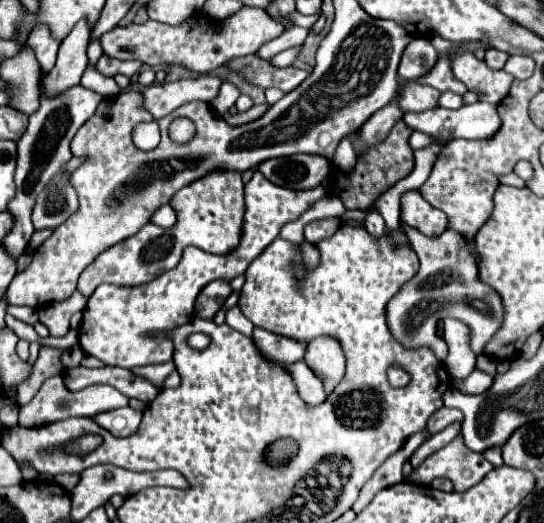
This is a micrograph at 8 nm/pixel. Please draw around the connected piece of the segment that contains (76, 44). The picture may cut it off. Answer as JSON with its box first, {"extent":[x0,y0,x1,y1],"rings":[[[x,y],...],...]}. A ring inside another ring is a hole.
{"extent":[43,18,93,92],"rings":[[[83,18],[75,24],[71,34],[61,42],[55,68],[47,76],[43,76],[43,88],[47,92],[63,92],[79,84],[89,64],[87,44],[91,40],[91,32],[93,26]]]}

